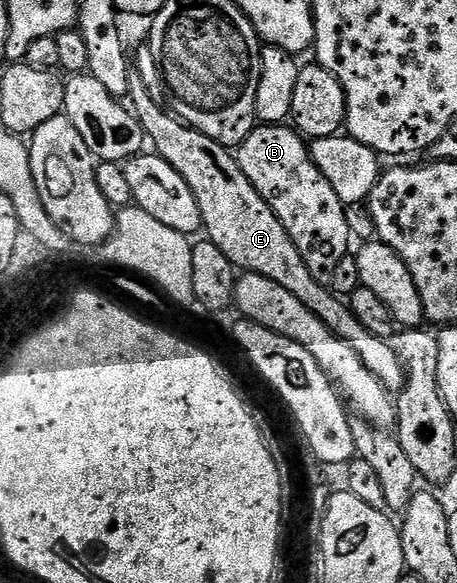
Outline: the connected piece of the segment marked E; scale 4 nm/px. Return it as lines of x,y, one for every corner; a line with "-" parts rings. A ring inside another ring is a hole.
132,66
128,74
129,103
145,137
154,146
153,151
164,158
185,182
192,194
200,203
202,225
205,235
220,250
224,250
227,258
234,263
235,269
242,272
255,272
288,290
288,294
296,294
334,336
339,336
356,354
368,370
376,374
376,378
391,394
401,392
406,385
406,365
396,354
391,341
372,334
372,330
364,330
364,322
356,318
356,314
343,297
335,294
327,285
316,282
304,266
304,258
300,258
300,250
288,238
288,230
276,218
275,212
252,182
240,170
237,157
222,144
172,115
159,101
148,92
137,67

